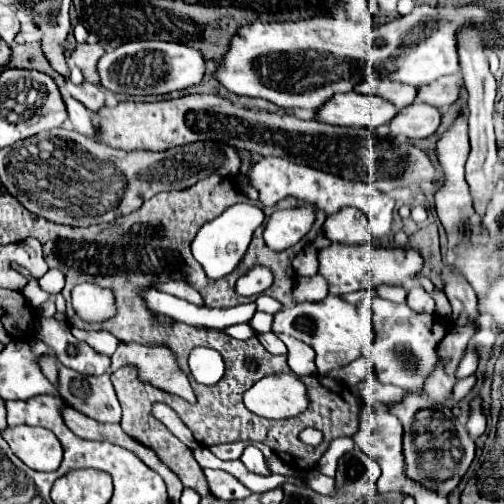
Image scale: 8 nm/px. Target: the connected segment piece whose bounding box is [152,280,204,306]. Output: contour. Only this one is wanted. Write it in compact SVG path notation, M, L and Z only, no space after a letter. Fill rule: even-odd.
M170 280L162 284L154 284L153 288L176 297L185 297L185 300L198 306L204 306L200 293L186 282L186 280Z

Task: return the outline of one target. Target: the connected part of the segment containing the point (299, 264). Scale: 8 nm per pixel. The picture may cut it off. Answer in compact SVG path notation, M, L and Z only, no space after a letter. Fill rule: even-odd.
M306 248L294 258L294 270L298 276L314 276L318 272L318 260L316 260L316 248Z

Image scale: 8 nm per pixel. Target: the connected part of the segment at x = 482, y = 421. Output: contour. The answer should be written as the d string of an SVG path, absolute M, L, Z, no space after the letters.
M476 398L476 400L472 402L472 416L468 418L466 428L472 438L482 436L484 430L486 430L486 418L484 418L484 414L482 414L482 402L480 402L480 398Z

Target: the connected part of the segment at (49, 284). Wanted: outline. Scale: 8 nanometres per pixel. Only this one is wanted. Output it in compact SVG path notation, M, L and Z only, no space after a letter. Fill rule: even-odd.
M48 270L40 280L38 280L38 286L48 292L50 296L56 296L58 292L62 292L64 288L64 274L60 270Z

